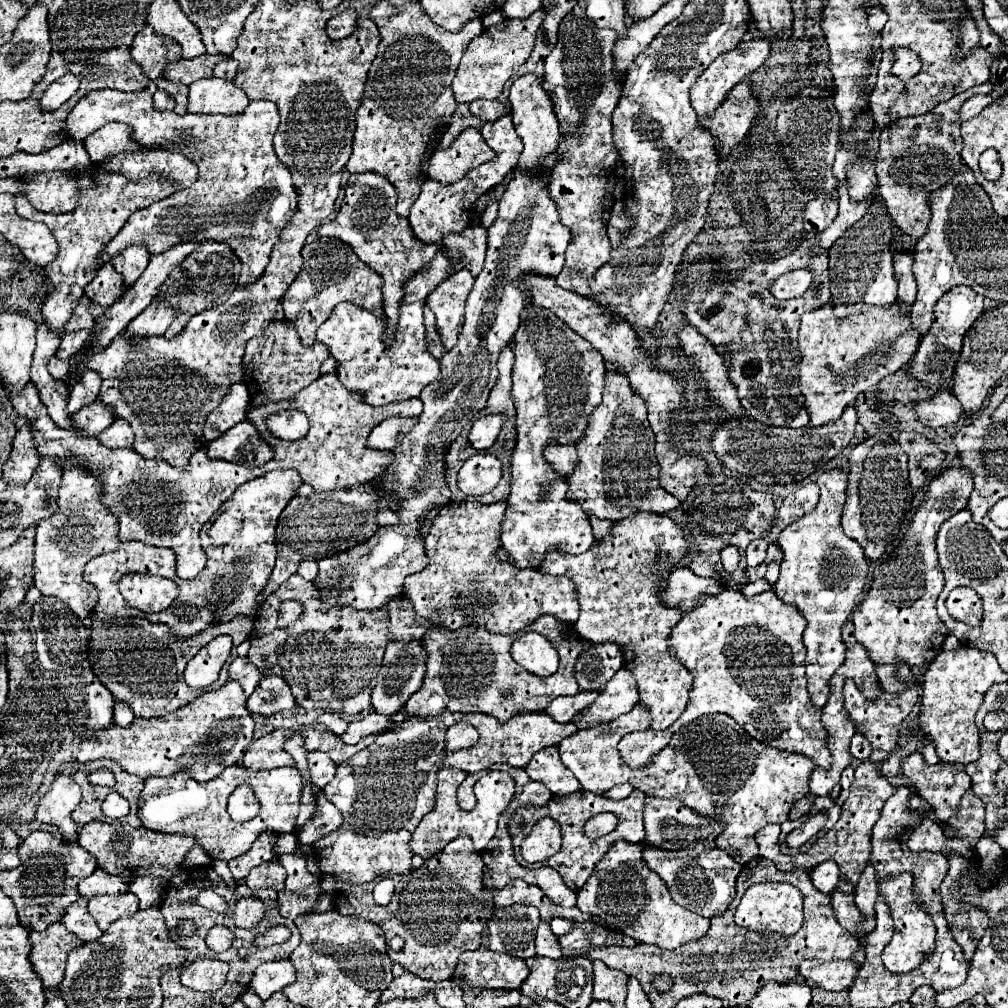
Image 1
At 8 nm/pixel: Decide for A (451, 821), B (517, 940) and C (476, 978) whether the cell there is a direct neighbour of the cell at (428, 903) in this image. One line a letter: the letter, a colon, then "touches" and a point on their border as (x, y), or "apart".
A: touches (453, 839)
B: touches (489, 919)
C: touches (459, 956)

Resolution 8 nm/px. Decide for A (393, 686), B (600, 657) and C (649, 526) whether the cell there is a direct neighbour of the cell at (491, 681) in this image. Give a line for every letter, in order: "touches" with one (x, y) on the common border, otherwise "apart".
A: touches (423, 676)
B: touches (574, 666)
C: touches (578, 633)

